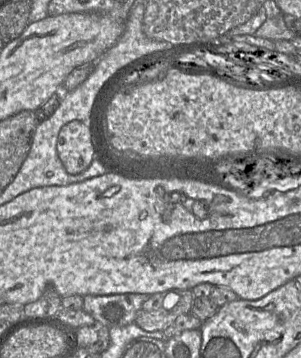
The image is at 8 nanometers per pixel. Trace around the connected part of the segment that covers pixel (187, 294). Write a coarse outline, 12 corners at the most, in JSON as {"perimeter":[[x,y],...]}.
{"perimeter":[[189,289],[151,295],[137,312],[135,324],[162,331],[191,312]]}

